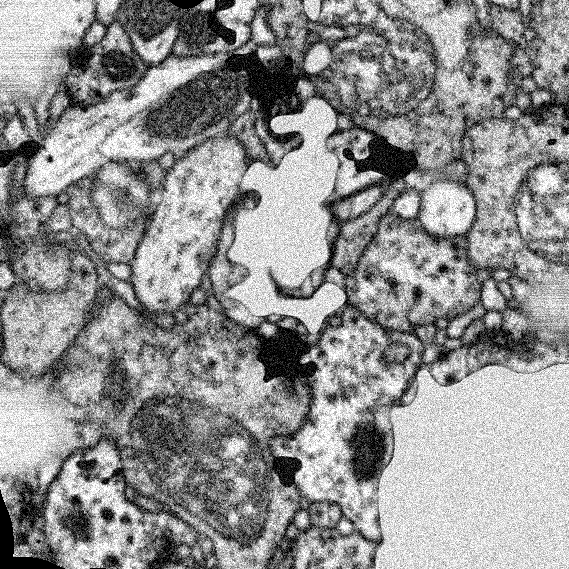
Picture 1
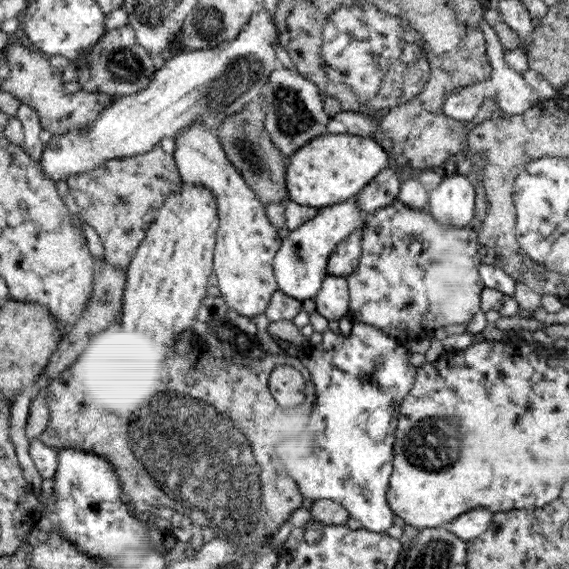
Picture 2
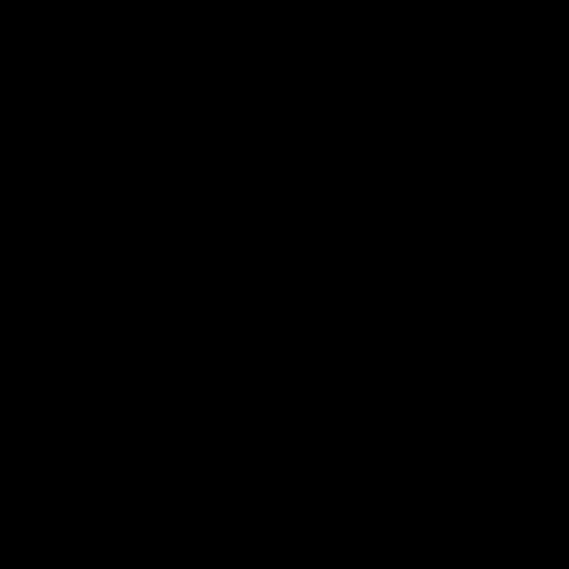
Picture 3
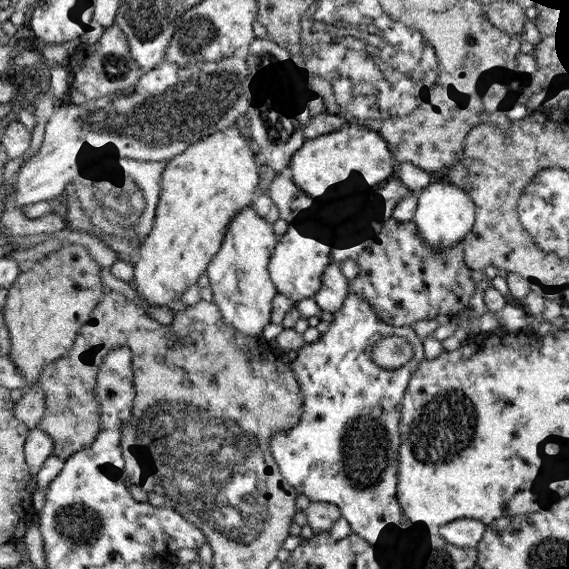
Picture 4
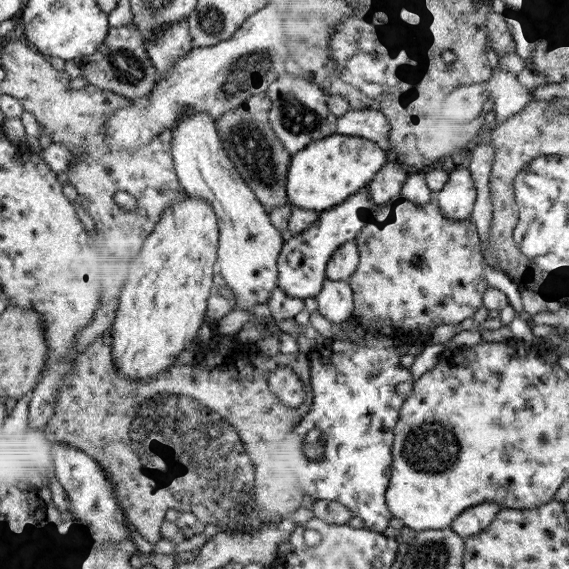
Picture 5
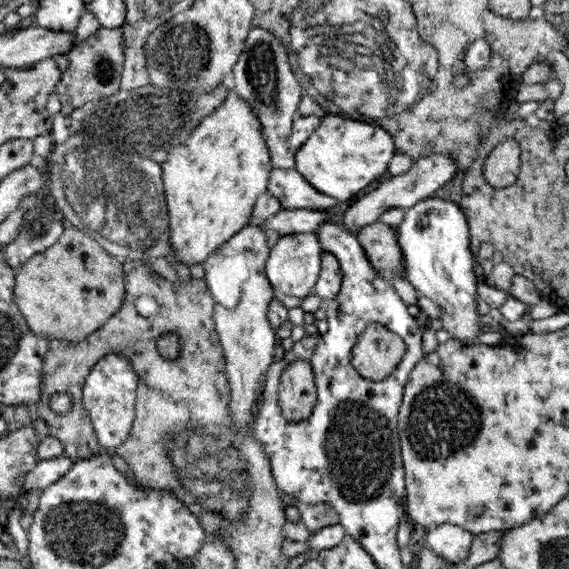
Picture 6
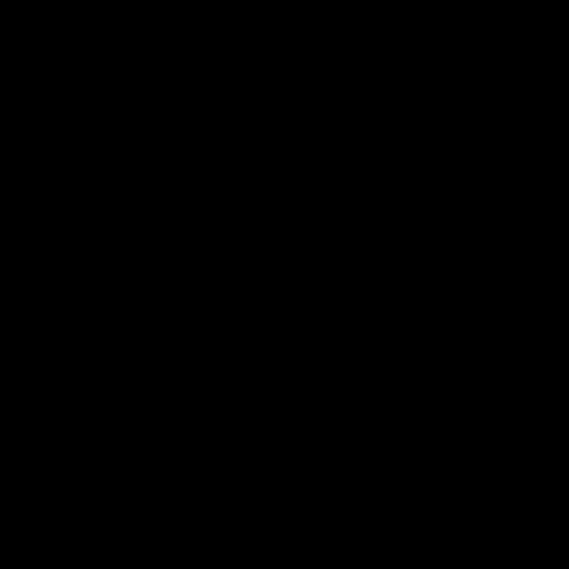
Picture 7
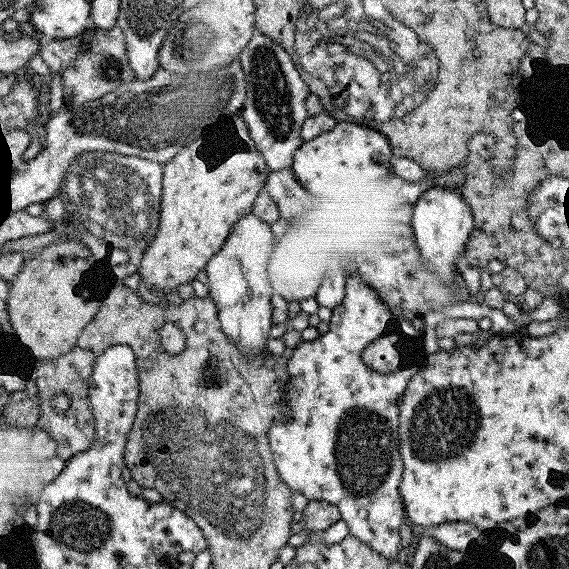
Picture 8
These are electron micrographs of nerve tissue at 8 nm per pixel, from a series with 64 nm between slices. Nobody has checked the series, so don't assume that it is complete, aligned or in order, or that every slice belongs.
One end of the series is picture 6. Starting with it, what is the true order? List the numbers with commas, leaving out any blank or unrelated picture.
6, 8, 4, 1, 2, 5

